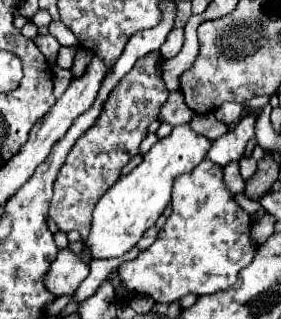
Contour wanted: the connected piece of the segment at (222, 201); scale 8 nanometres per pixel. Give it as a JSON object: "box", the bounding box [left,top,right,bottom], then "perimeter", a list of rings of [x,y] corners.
{"box":[117,160,253,302],"perimeter":[[[203,160],[193,172],[177,176],[171,214],[157,240],[135,260],[123,262],[117,268],[117,276],[127,292],[147,294],[155,302],[175,302],[187,294],[215,294],[233,286],[237,274],[253,260],[251,224],[251,214],[235,202],[235,194],[223,184],[223,168]]]}

